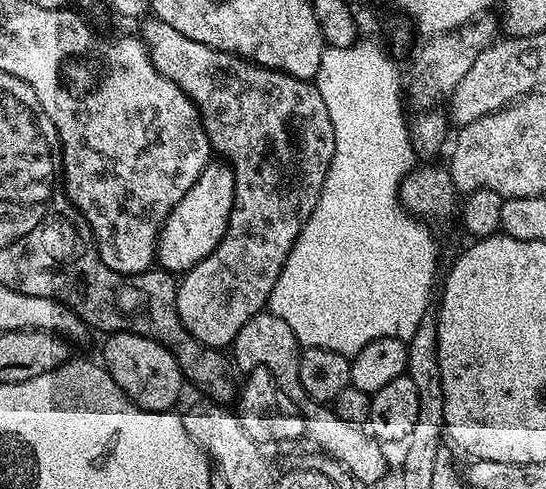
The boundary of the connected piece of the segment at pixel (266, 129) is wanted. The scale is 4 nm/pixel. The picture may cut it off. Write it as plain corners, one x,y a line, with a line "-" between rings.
153,17
146,18
141,20
143,23
140,38
146,47
152,65
156,65
156,69
161,75
168,77
168,81
175,83
193,101
194,106
198,108
198,115
202,119
202,128
206,130
211,152
229,163
234,171
234,204
222,244
211,255
204,257
204,261
200,261
195,267
185,272
181,276
182,284
176,287
178,315
182,319
182,326
185,327
186,332
196,341
203,343
205,347
226,349
233,344
240,329
244,329
246,322
267,306
278,275
286,264
288,253
294,248
294,243
298,239
299,233
304,229
308,217
312,217
312,209
316,209
316,201
320,201
322,186
334,156
334,126
328,117
328,105
324,105
324,97
320,97
317,86
313,82
297,79
283,71
273,71
271,67
261,67
259,63
251,63
249,59
243,59
241,55
236,55
233,51
221,51
212,49
208,45
200,45
200,41
192,41
192,37
184,37
184,33
172,29
172,25
168,25
168,21
160,21

